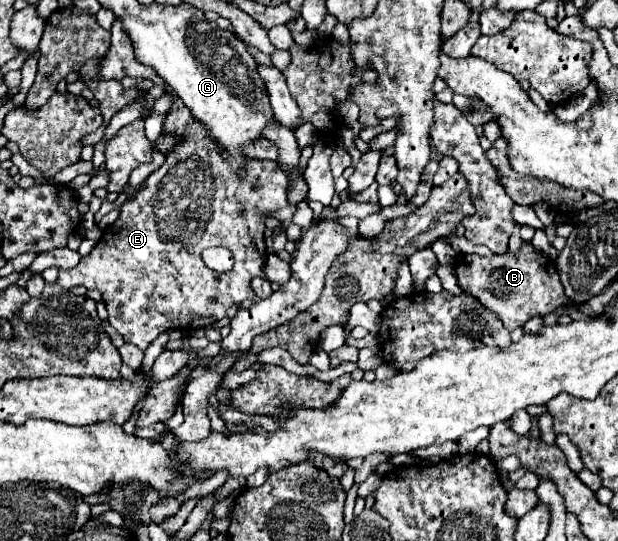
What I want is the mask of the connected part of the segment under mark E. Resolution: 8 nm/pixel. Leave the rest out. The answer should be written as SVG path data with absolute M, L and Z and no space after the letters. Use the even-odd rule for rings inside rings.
M181 99L171 105L171 113L165 119L165 127L179 133L183 141L177 143L177 147L167 155L165 163L147 177L145 187L137 189L135 199L121 205L117 221L109 227L109 233L103 233L95 249L83 257L77 267L67 271L61 269L57 279L63 289L83 285L87 289L101 291L111 327L115 327L127 343L133 343L139 349L147 349L159 333L169 329L207 329L225 319L227 309L233 303L253 299L255 293L251 289L251 279L267 279L263 273L267 257L263 239L265 219L271 211L289 205L287 177L273 161L251 159L251 163L247 163L247 175L235 175L235 171L231 171L231 163L223 159L223 147L219 147L207 135L207 127L203 127L203 123L199 123L191 111L187 111ZM213 245L227 247L233 253L235 265L231 271L217 273L203 263L203 249Z

